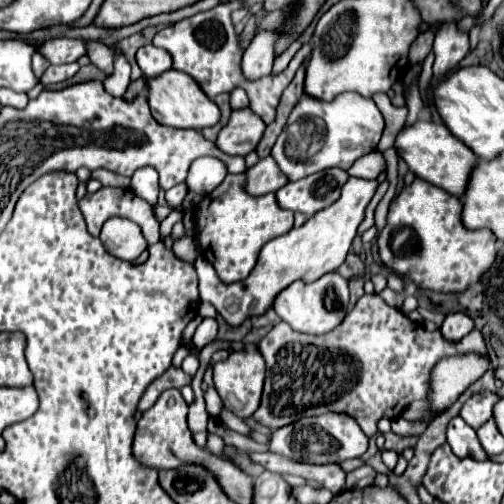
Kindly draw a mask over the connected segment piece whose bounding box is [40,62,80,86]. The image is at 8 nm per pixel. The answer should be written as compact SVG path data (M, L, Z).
M72 62L72 64L64 64L64 66L48 66L46 72L42 74L40 82L42 82L44 86L48 86L48 84L56 84L56 82L64 82L64 80L72 78L78 70L80 70L80 66L78 66L76 62Z

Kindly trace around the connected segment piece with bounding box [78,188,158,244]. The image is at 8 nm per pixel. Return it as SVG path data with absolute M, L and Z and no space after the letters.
M100 188L94 194L86 194L78 202L78 208L84 214L88 232L92 236L100 234L100 228L108 218L122 216L142 228L148 244L158 242L158 220L154 218L152 206L138 198L130 188Z

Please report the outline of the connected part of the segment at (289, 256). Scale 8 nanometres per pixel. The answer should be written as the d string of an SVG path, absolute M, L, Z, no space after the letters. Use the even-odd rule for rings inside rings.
M350 178L348 184L344 184L342 188L342 196L338 200L338 204L332 204L332 208L320 210L316 216L312 216L304 226L300 226L298 230L290 230L288 234L270 240L258 256L256 268L250 272L250 276L242 282L236 284L224 284L218 276L216 270L210 266L210 262L202 256L196 258L194 266L198 272L198 280L200 280L200 298L210 302L218 314L226 320L228 326L242 326L250 316L262 316L266 314L276 296L288 288L292 282L302 280L304 284L310 284L314 280L318 280L320 276L334 272L336 268L340 268L340 264L346 260L346 254L352 246L352 240L356 236L356 230L364 218L364 210L368 206L368 202L372 200L374 192L378 188L376 180L360 180L360 178ZM226 298L238 298L240 300L240 308L236 312L230 312L224 308L224 300Z

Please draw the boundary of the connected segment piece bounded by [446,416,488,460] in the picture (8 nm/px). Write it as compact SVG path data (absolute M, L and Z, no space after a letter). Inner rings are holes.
M460 416L452 418L446 428L446 442L450 444L452 452L460 458L470 456L474 460L488 460L486 452L480 448L480 442L476 438L476 430L470 428Z

